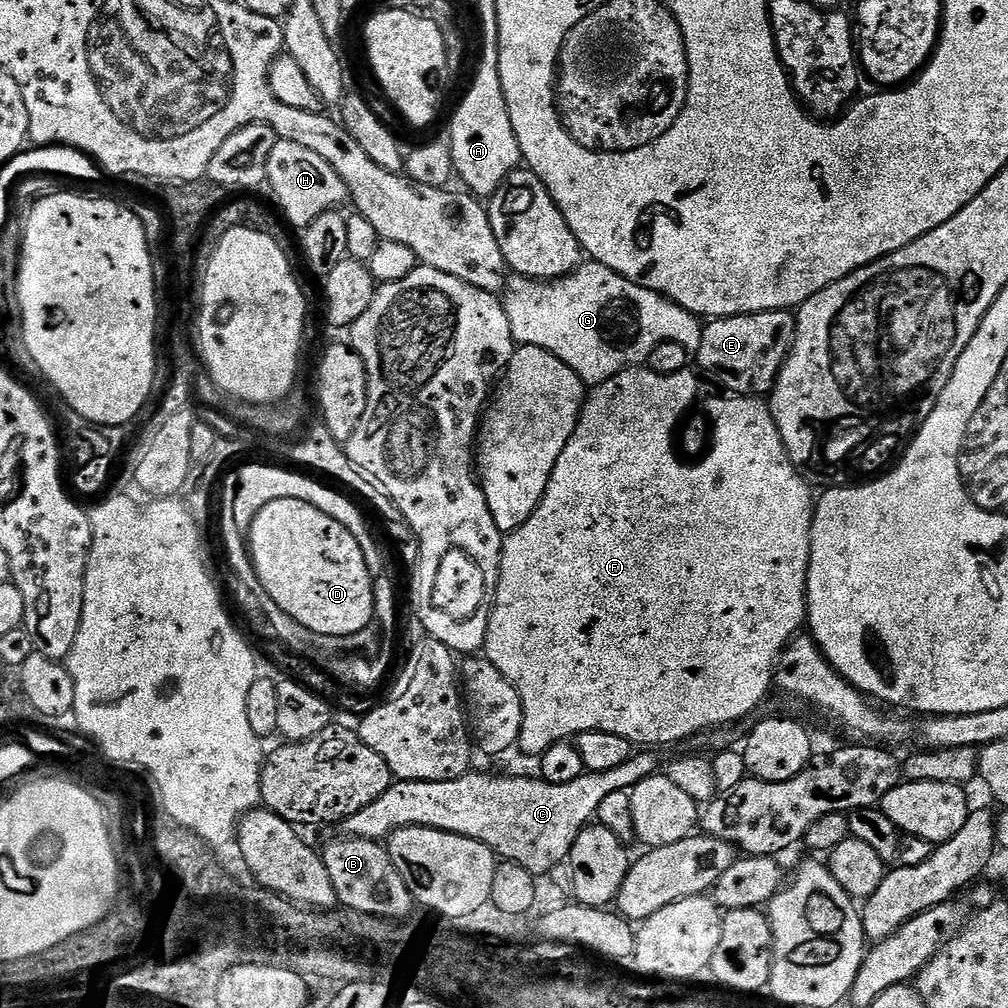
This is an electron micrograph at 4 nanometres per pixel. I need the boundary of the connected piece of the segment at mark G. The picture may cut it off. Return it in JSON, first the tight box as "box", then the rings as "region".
{"box":[502,262,704,386],"region":[[[581,262],[569,276],[559,276],[556,280],[530,280],[527,276],[513,275],[507,281],[502,293],[502,303],[508,315],[513,341],[517,345],[538,346],[542,350],[554,354],[554,358],[566,362],[566,366],[570,366],[570,370],[574,370],[574,374],[578,374],[585,385],[588,386],[606,382],[610,378],[617,376],[619,372],[625,372],[630,366],[643,365],[650,358],[654,346],[658,346],[662,342],[678,342],[678,346],[685,348],[689,354],[694,354],[702,342],[702,334],[704,333],[701,317],[695,316],[693,312],[686,310],[682,306],[678,306],[673,300],[668,299],[667,296],[662,295],[660,292],[638,286],[634,282],[622,278],[614,270],[595,262]]]}

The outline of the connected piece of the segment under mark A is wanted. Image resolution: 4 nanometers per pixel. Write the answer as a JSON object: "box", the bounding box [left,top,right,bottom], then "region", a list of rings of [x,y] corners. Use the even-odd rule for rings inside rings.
{"box":[450,26,522,198],"region":[[[494,26],[484,32],[484,57],[480,69],[468,88],[468,93],[460,100],[456,113],[452,116],[452,140],[450,139],[455,175],[469,193],[480,198],[495,194],[498,186],[517,168],[522,157],[514,126],[510,122],[510,110],[502,90],[500,77],[500,35]]]}

